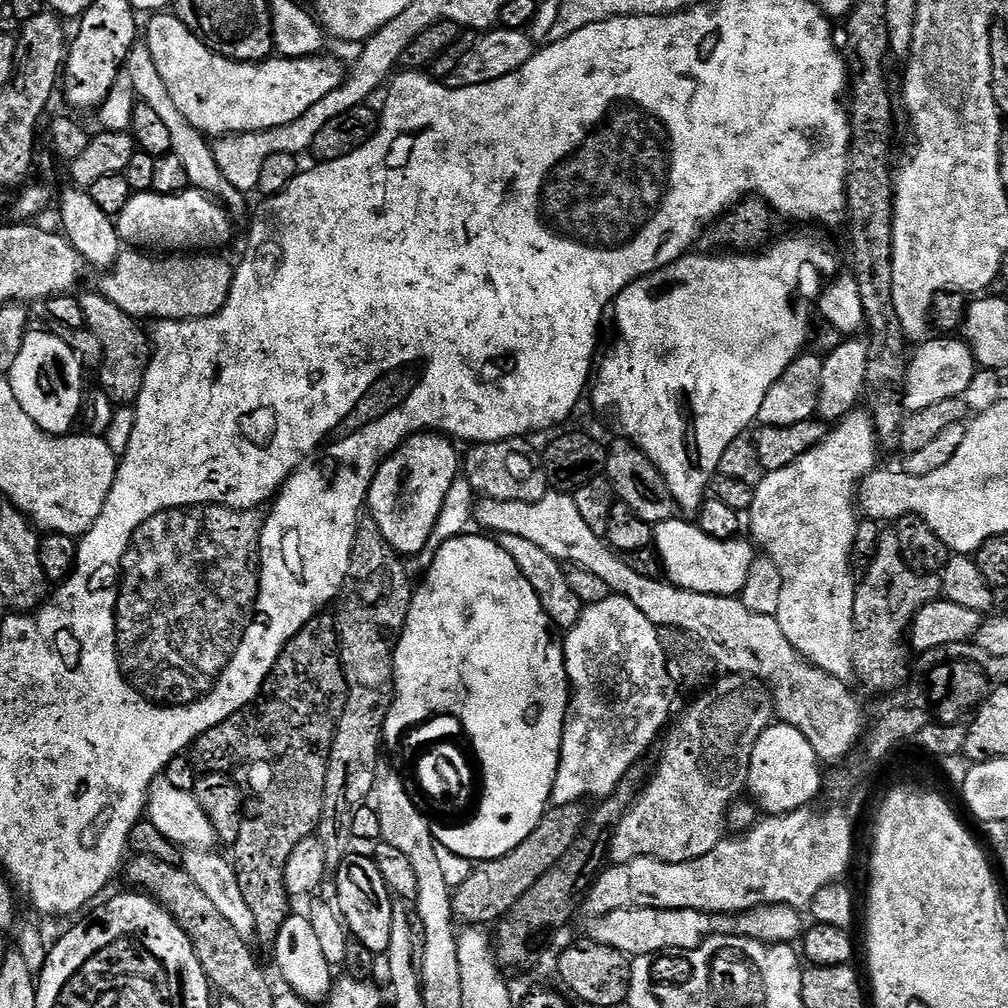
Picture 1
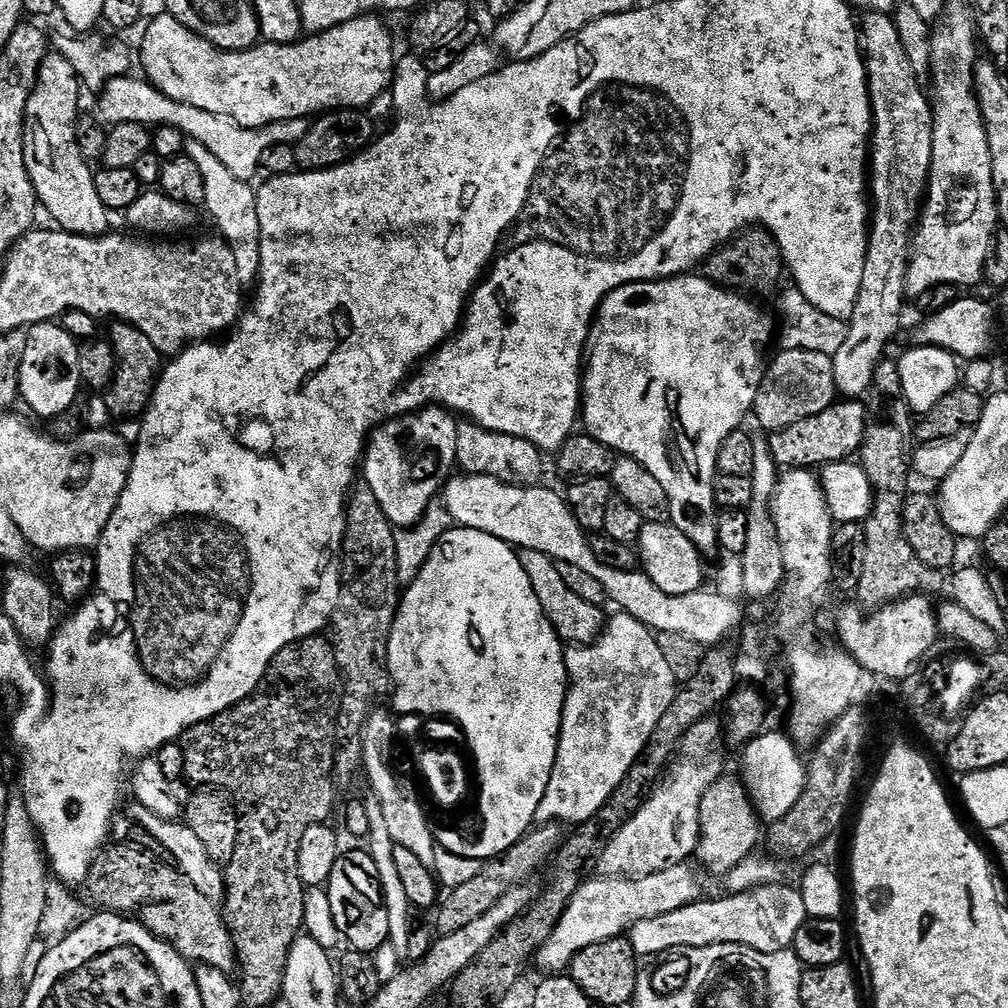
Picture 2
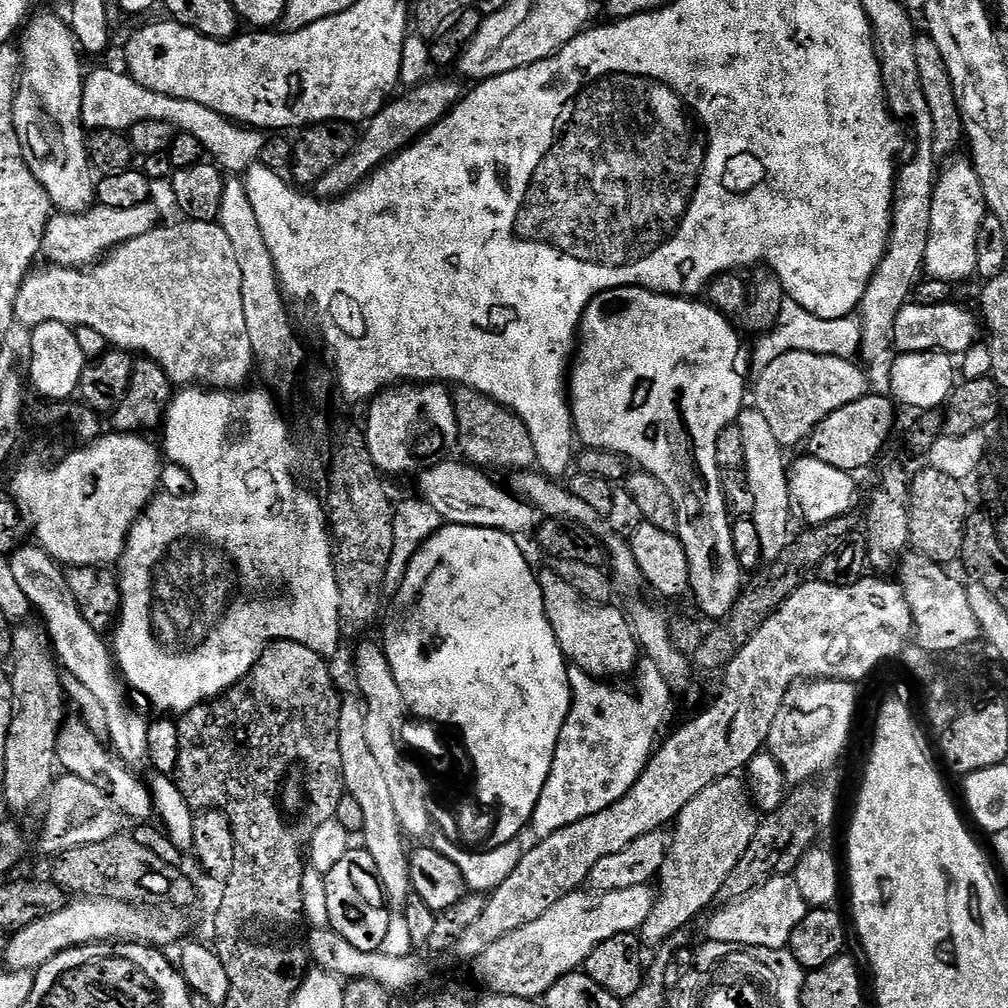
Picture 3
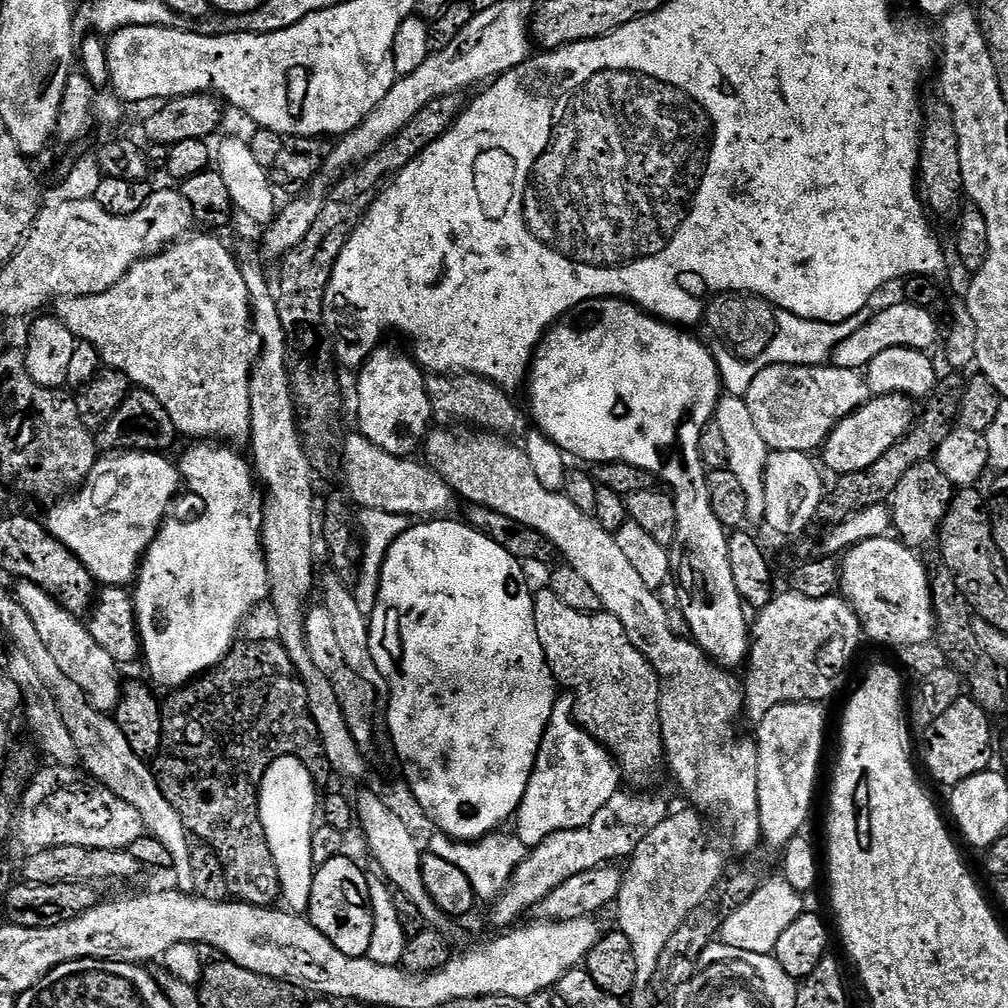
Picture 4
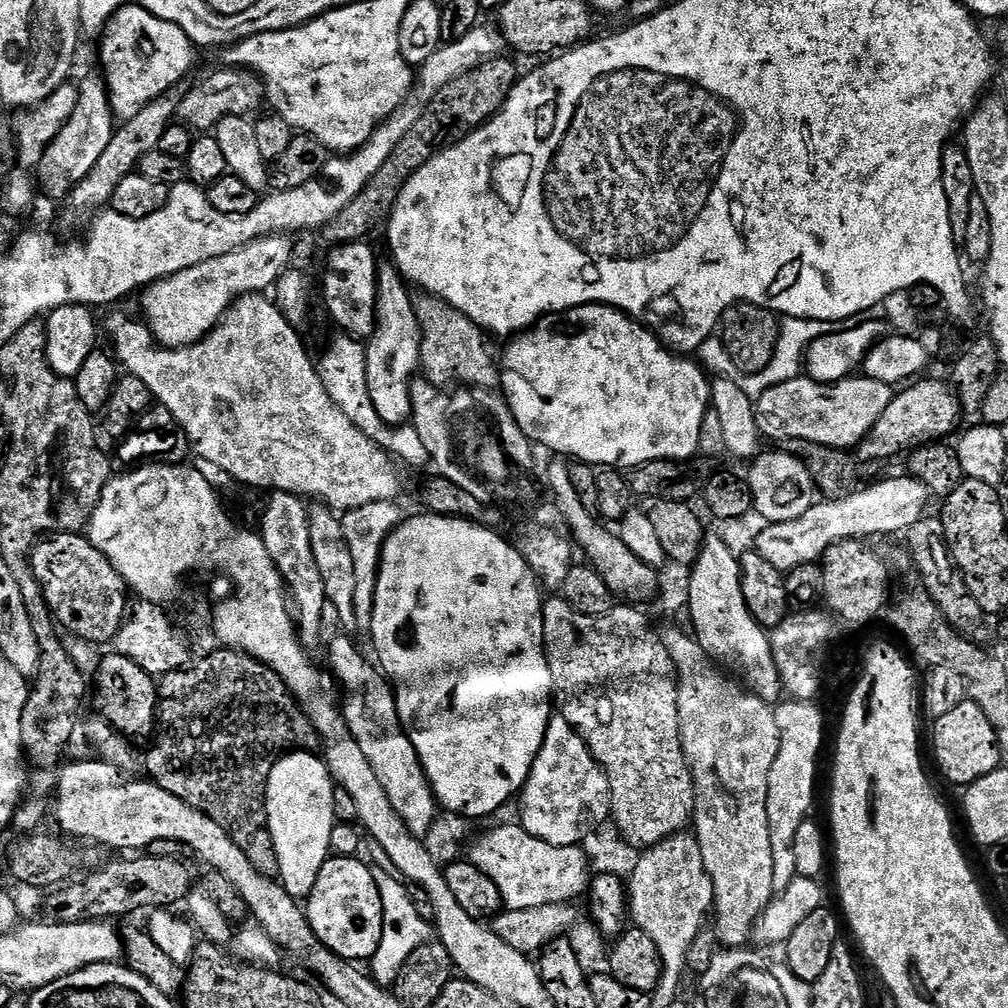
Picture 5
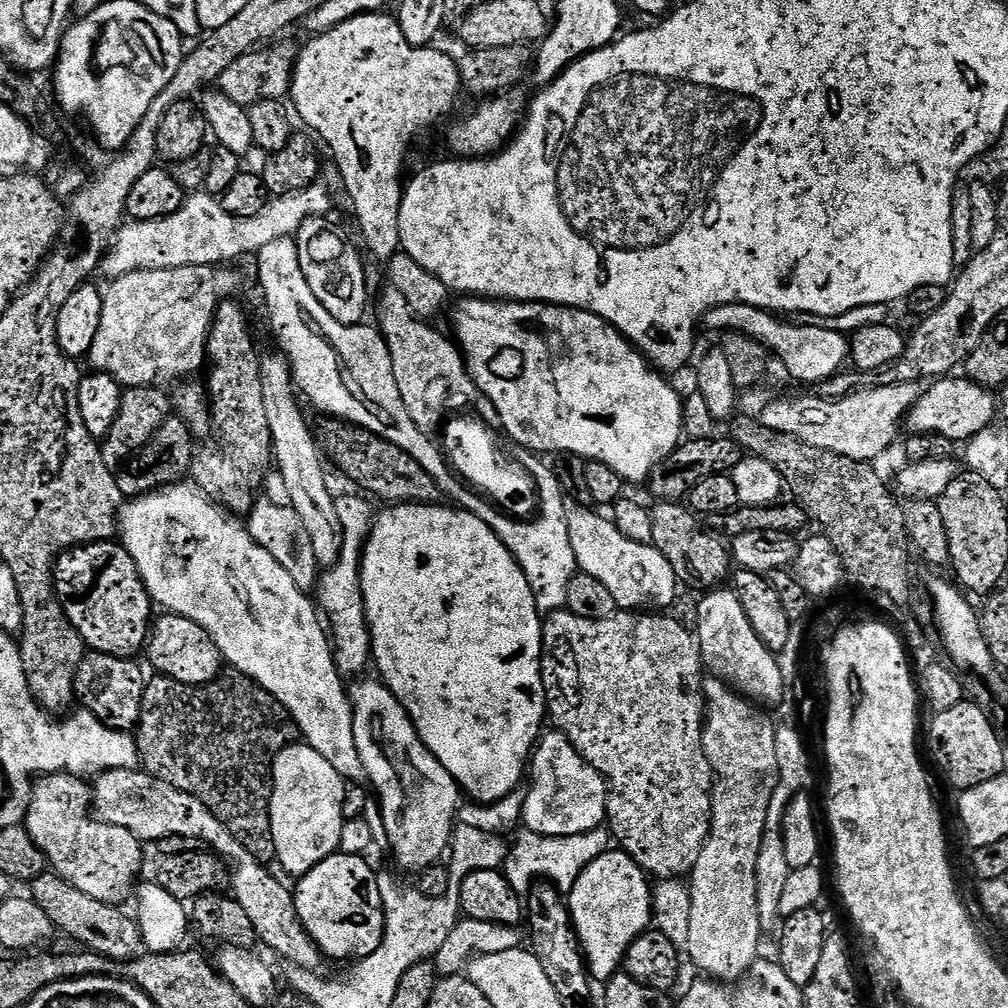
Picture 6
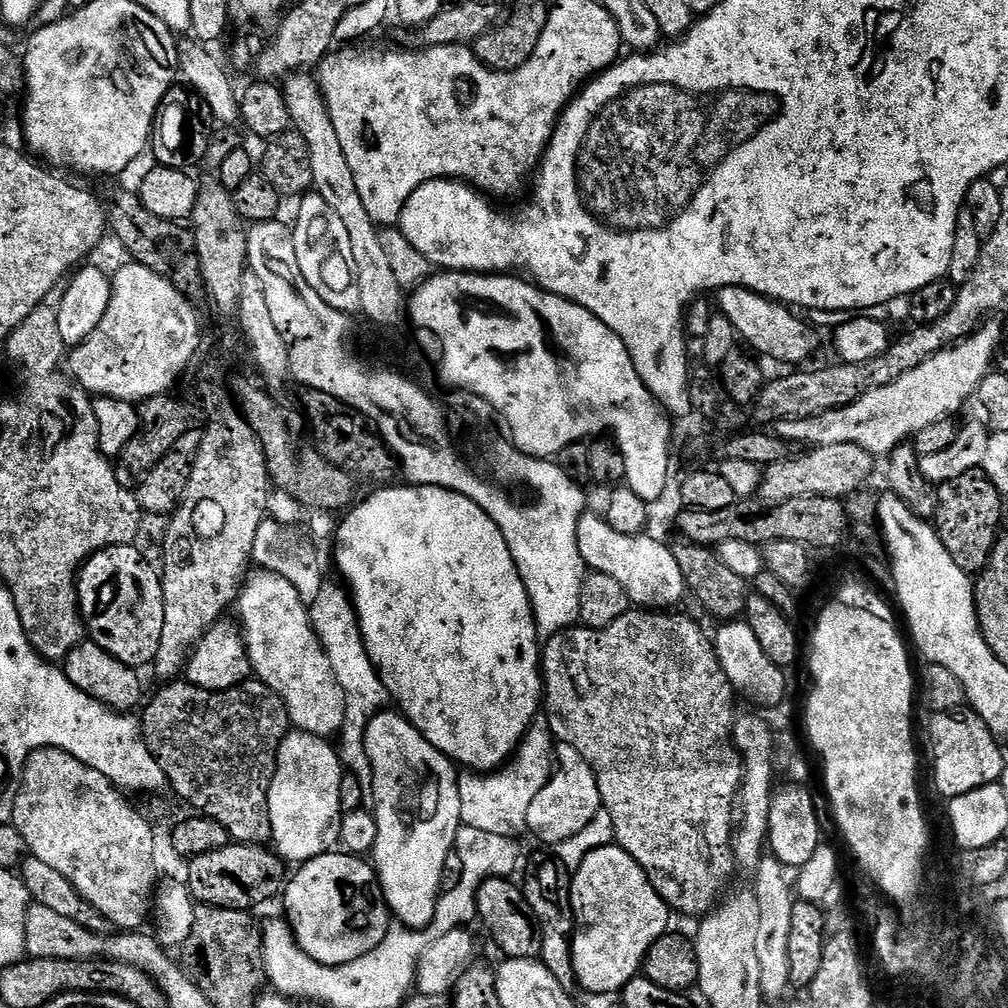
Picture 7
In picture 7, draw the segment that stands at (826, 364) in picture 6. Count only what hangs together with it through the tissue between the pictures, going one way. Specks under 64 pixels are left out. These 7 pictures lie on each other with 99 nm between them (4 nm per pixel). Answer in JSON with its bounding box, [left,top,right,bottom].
[714,288,816,366]

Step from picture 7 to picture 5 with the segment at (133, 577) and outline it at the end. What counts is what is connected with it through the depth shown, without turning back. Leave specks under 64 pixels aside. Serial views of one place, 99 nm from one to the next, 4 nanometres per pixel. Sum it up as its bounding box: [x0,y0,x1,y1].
[30,532,130,646]

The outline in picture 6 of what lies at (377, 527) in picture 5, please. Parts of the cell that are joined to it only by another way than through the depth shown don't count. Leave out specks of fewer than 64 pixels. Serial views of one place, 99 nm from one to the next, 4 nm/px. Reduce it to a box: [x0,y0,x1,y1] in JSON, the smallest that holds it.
[314,494,374,678]

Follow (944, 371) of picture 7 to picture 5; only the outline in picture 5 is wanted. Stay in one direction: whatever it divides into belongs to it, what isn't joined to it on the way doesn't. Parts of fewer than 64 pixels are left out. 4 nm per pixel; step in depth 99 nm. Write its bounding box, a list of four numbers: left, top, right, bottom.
[754,374,894,450]

